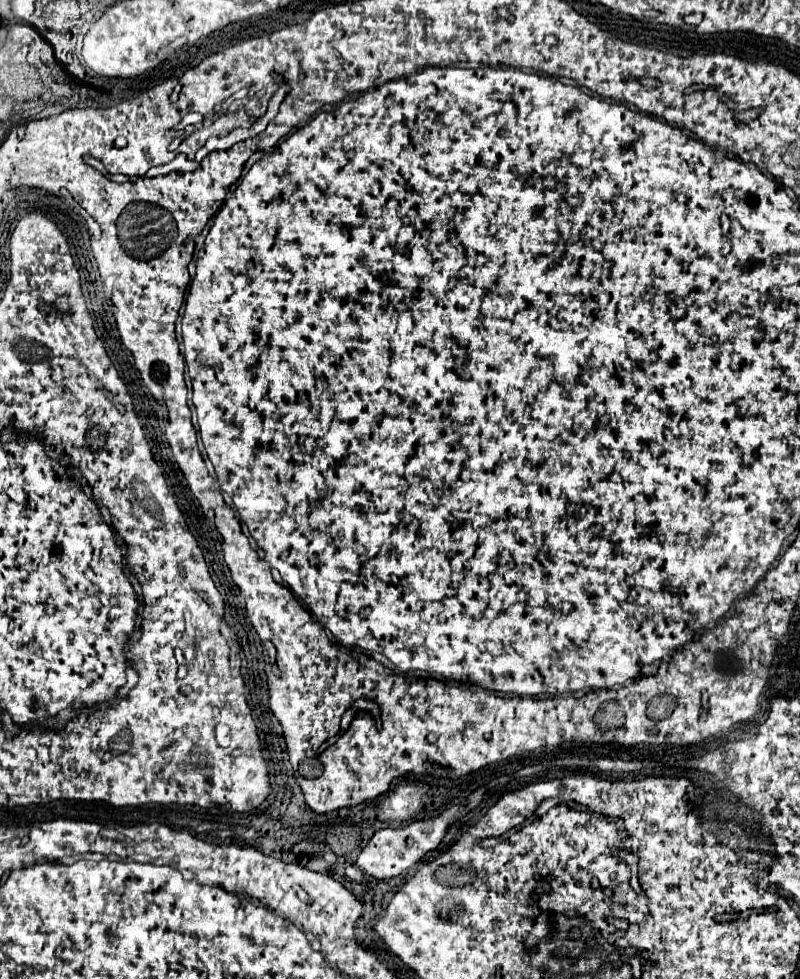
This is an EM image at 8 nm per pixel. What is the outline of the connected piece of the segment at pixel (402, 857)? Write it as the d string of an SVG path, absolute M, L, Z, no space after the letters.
M452 805L450 808L443 810L441 814L425 816L421 820L409 822L407 826L401 826L401 828L383 828L383 830L377 830L371 836L371 840L365 844L365 848L361 850L361 854L357 858L357 866L365 874L369 874L373 878L381 878L381 880L399 876L403 870L407 870L407 868L413 866L415 862L419 862L425 852L435 850L439 846L439 842L445 836L449 824L455 822L457 812L459 812L458 805Z

